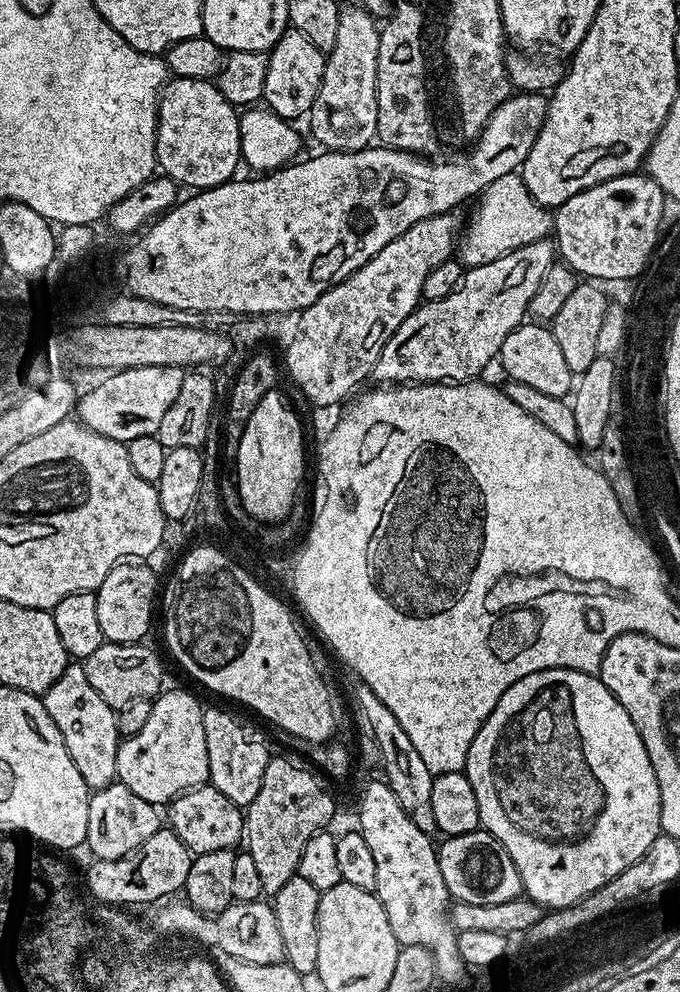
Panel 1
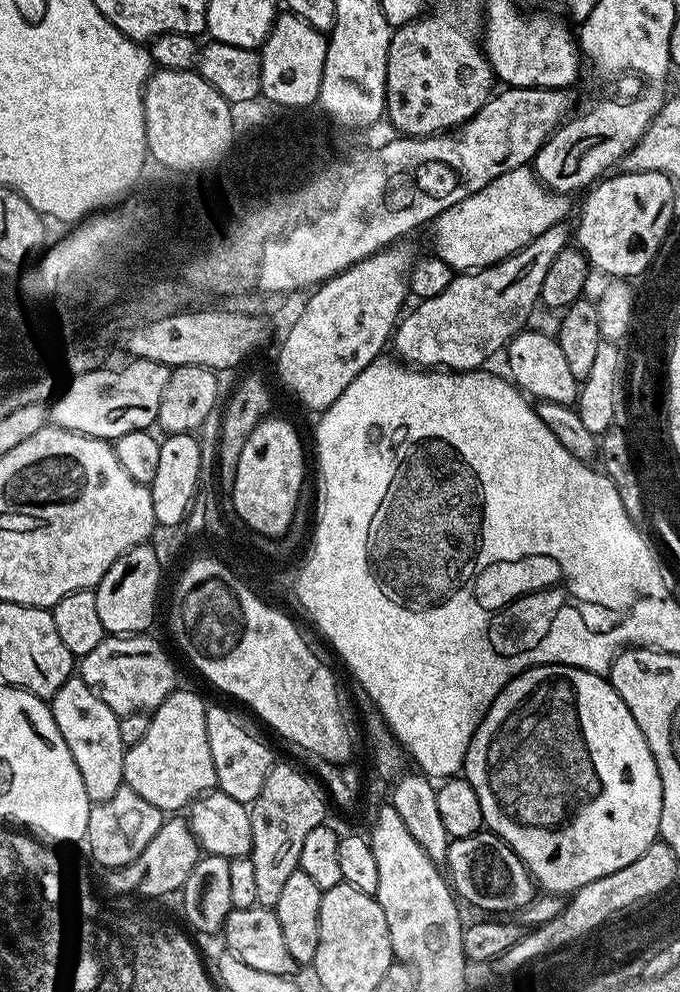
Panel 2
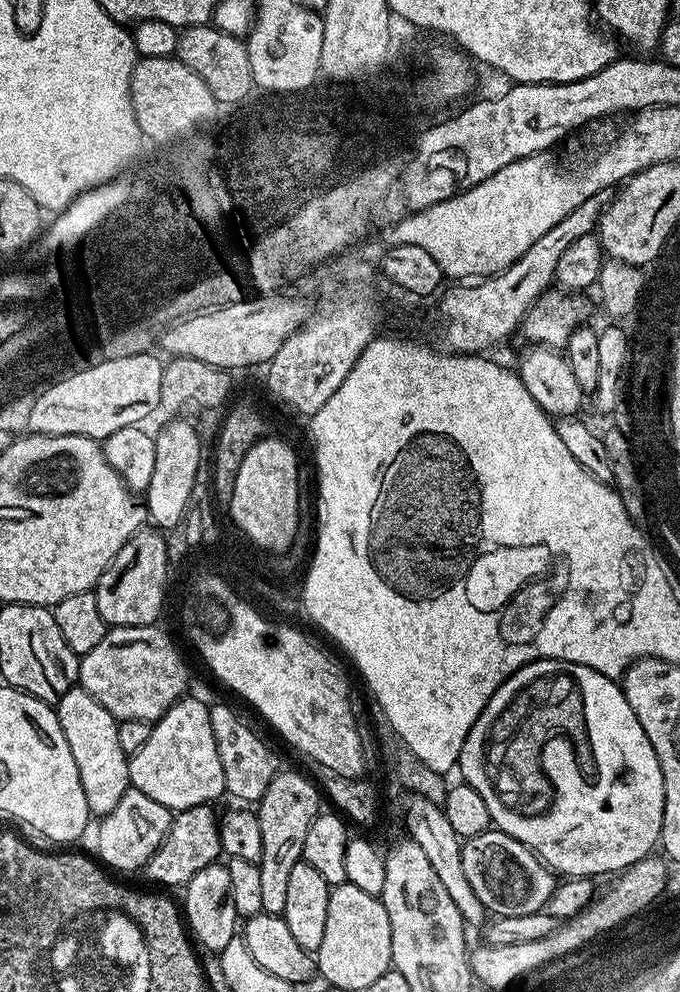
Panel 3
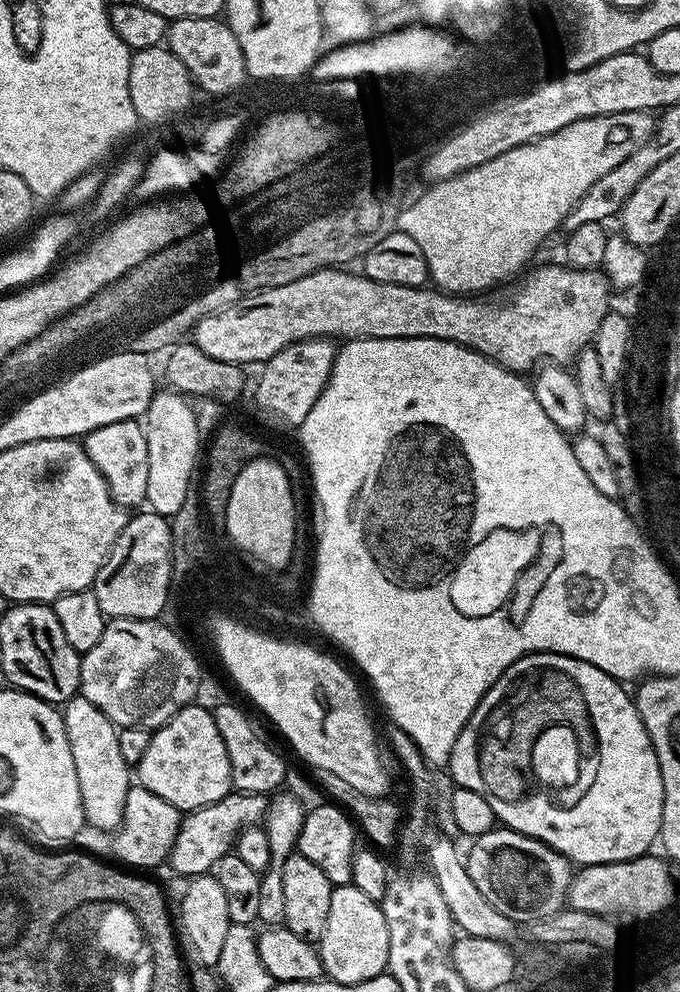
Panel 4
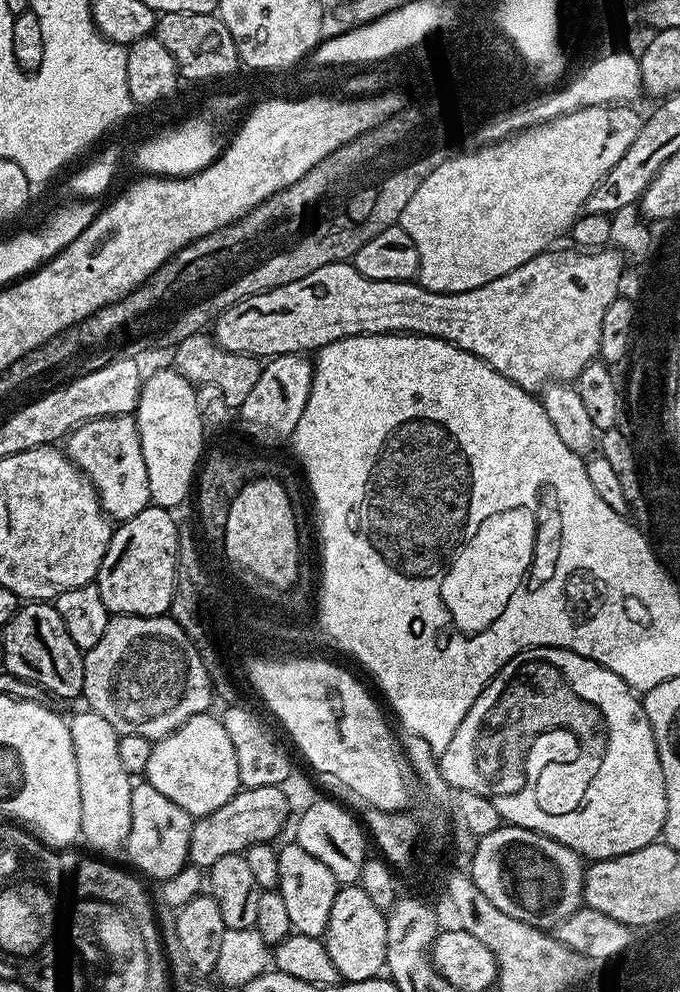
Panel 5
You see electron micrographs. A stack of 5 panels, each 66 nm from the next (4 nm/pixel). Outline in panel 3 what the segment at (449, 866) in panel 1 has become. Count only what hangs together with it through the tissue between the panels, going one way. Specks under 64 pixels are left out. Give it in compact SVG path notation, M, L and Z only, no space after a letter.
M489 830L464 840L460 845L460 858L462 874L466 874L470 890L474 890L478 902L482 902L492 916L543 912L558 883L552 869L531 848L499 830Z

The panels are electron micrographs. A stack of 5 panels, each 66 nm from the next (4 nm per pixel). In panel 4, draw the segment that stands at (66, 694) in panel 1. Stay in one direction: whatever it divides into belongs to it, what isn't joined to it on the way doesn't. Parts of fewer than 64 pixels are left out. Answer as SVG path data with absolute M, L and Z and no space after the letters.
M77 695L75 700L63 705L64 729L70 742L70 754L74 754L74 770L78 774L78 790L82 794L82 810L87 827L101 828L111 833L119 828L126 806L126 794L130 787L130 765L118 750L118 728L94 702Z

